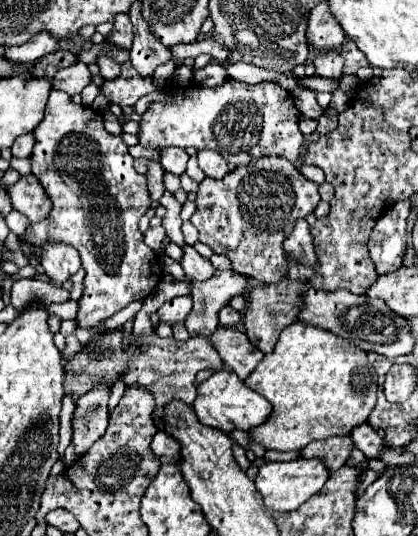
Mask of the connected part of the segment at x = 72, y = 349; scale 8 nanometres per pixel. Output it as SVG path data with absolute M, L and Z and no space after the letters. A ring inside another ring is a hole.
M68 336L68 338L66 338L66 348L64 348L64 352L62 352L64 358L66 358L66 360L72 360L80 350L82 350L82 344L76 340L76 336Z

